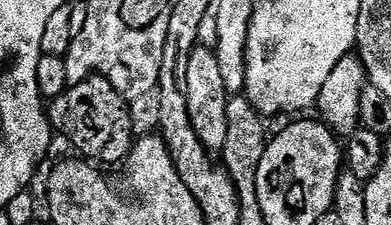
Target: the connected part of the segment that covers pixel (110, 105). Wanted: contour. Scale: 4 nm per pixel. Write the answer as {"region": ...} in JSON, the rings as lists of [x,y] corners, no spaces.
{"region":[[[91,74],[57,94],[48,105],[47,115],[54,131],[59,134],[64,131],[72,144],[80,150],[78,153],[82,157],[102,165],[113,164],[116,160],[124,161],[135,143],[133,120],[129,117],[129,108],[125,104],[128,104],[126,97],[120,96],[105,76]]]}

